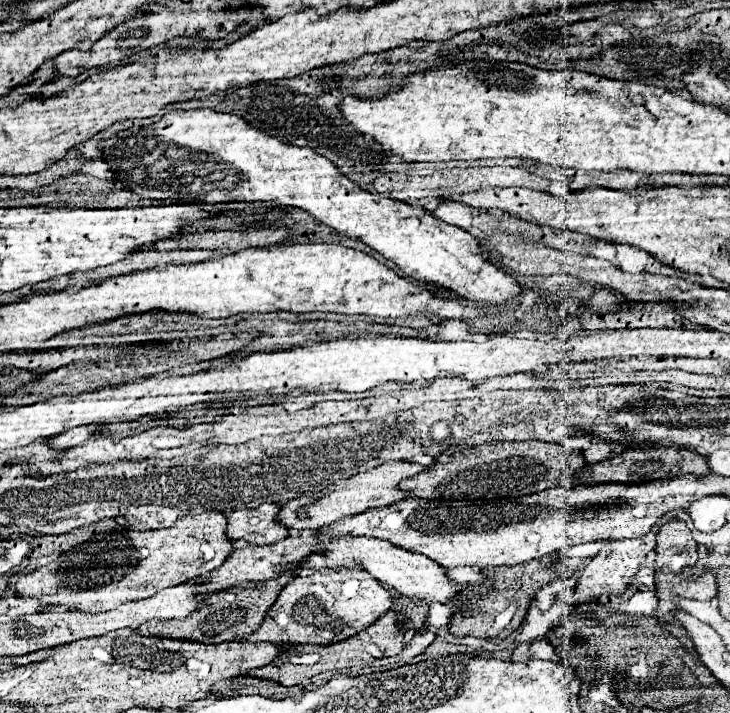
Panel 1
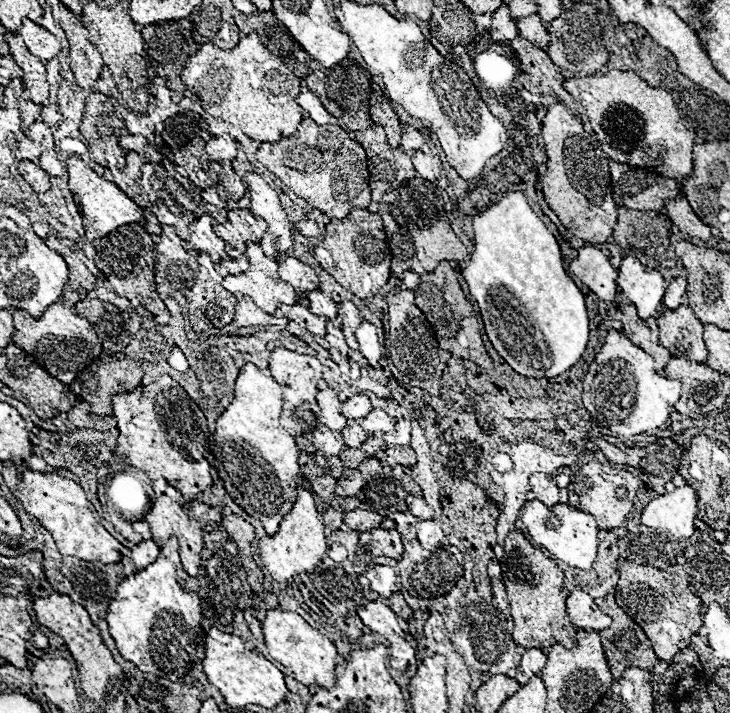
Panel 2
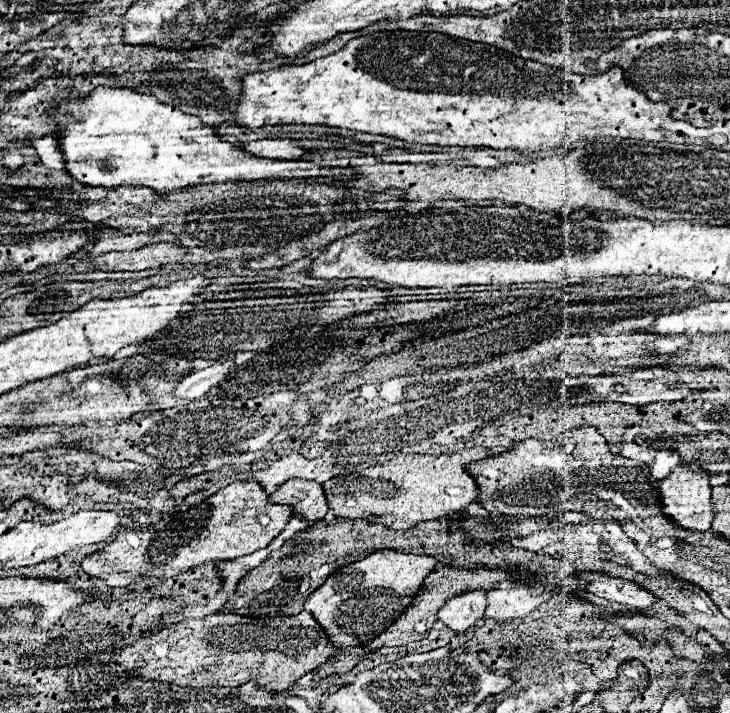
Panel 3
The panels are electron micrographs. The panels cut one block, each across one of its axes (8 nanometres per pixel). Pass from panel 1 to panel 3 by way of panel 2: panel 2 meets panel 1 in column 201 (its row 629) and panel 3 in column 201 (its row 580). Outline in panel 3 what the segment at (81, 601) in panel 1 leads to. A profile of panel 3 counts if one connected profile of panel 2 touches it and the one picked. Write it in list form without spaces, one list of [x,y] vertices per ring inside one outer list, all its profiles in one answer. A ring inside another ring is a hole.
[[[240,480],[228,484],[198,506],[192,506],[188,512],[158,522],[150,530],[120,528],[114,542],[86,556],[80,566],[88,576],[102,578],[108,586],[118,588],[130,586],[140,576],[172,578],[204,562],[234,560],[266,548],[284,530],[290,516],[292,508],[270,504],[256,480]]]

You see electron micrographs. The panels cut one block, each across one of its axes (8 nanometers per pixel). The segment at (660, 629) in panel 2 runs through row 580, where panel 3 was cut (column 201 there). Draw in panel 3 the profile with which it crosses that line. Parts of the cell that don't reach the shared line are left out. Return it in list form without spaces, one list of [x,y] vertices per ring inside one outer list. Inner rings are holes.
[[[220,612],[206,618],[186,618],[182,622],[164,626],[158,632],[144,634],[136,644],[130,644],[114,654],[114,662],[120,664],[132,678],[144,676],[154,682],[168,682],[176,686],[190,688],[208,688],[208,686],[242,686],[246,682],[256,682],[260,688],[272,694],[280,694],[290,688],[300,676],[312,672],[320,664],[324,664],[336,648],[328,642],[326,632],[308,612],[300,612],[296,616],[280,616],[280,618],[248,618],[232,612]]]

